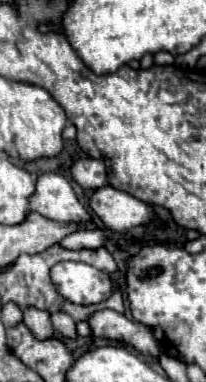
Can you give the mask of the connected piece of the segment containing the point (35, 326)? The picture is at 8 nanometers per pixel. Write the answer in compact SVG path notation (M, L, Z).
M28 306L24 310L24 324L34 332L34 336L38 336L40 340L44 340L46 336L52 336L52 324L50 324L50 314L46 310L38 310L34 306Z

